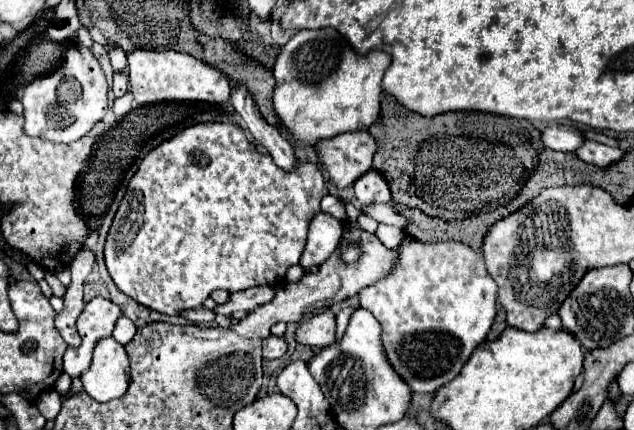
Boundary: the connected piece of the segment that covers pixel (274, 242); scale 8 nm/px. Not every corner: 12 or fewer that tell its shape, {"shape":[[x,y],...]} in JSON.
{"shape":[[229,122],[155,146],[105,240],[177,316],[279,286],[329,194]]}

